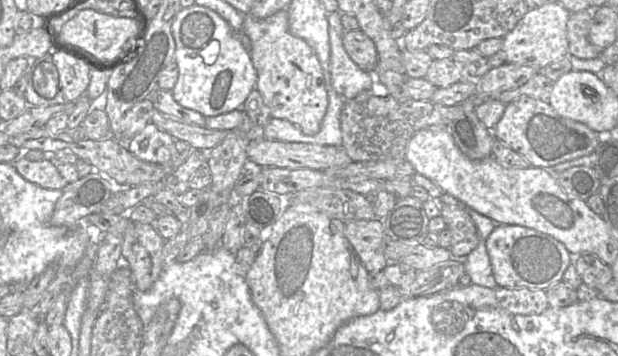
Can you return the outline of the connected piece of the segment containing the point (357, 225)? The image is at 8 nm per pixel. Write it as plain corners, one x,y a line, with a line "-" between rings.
381,219
347,221
344,235
368,272
381,271
389,264
384,254
386,235

